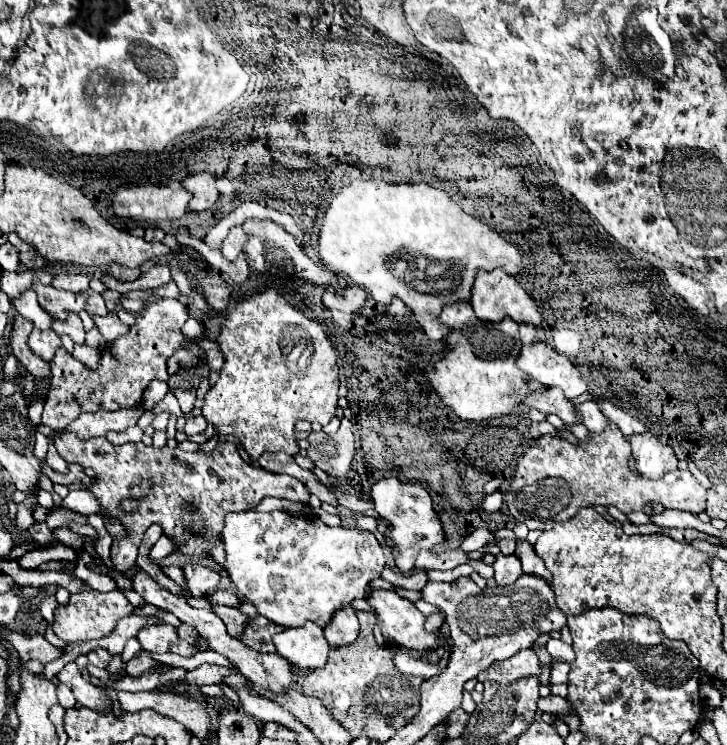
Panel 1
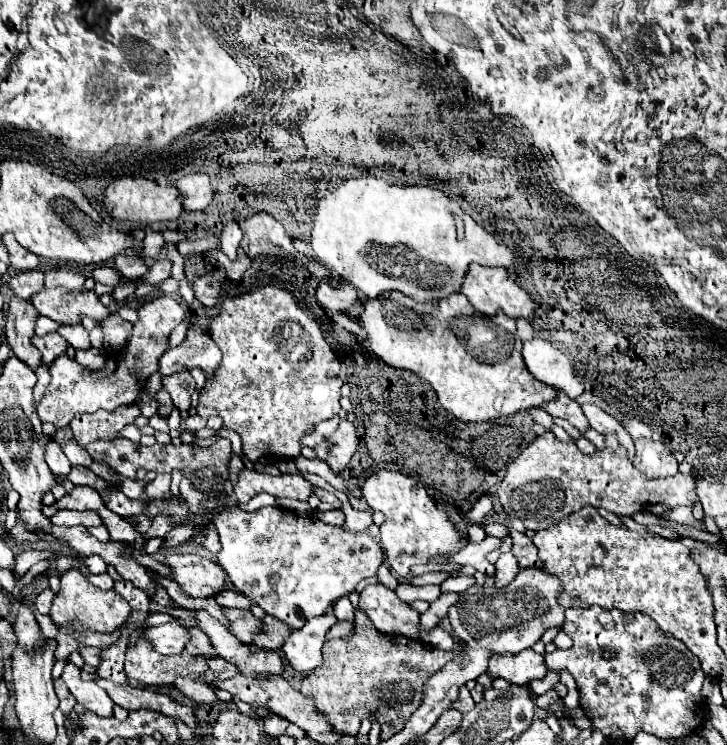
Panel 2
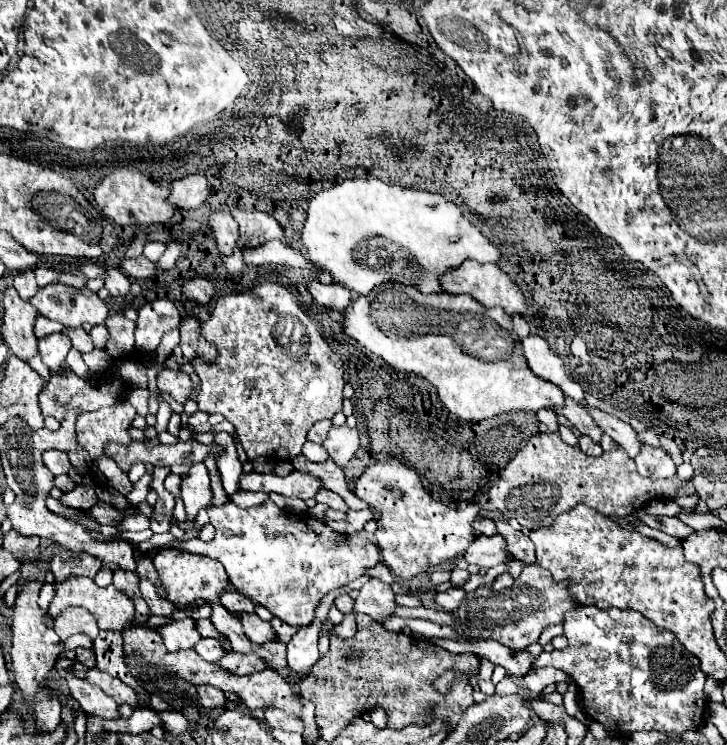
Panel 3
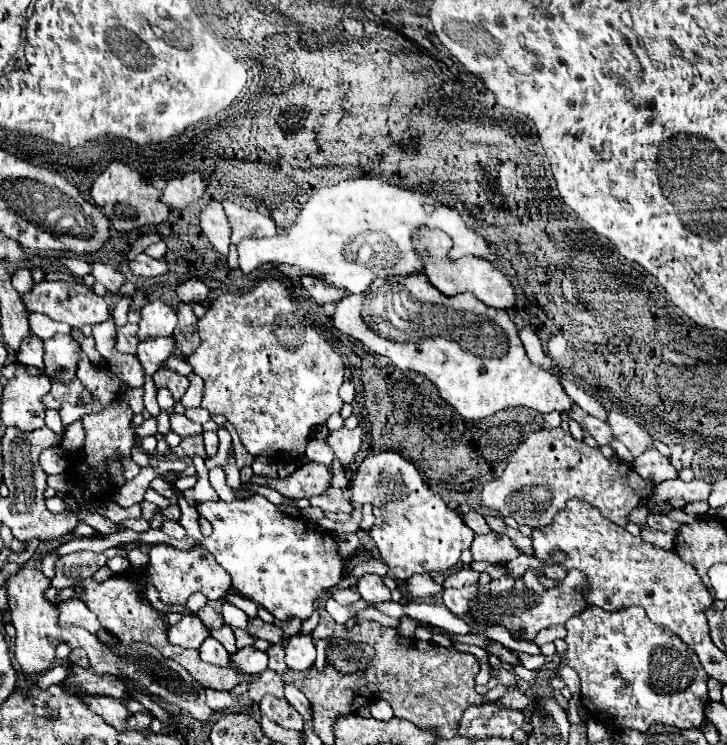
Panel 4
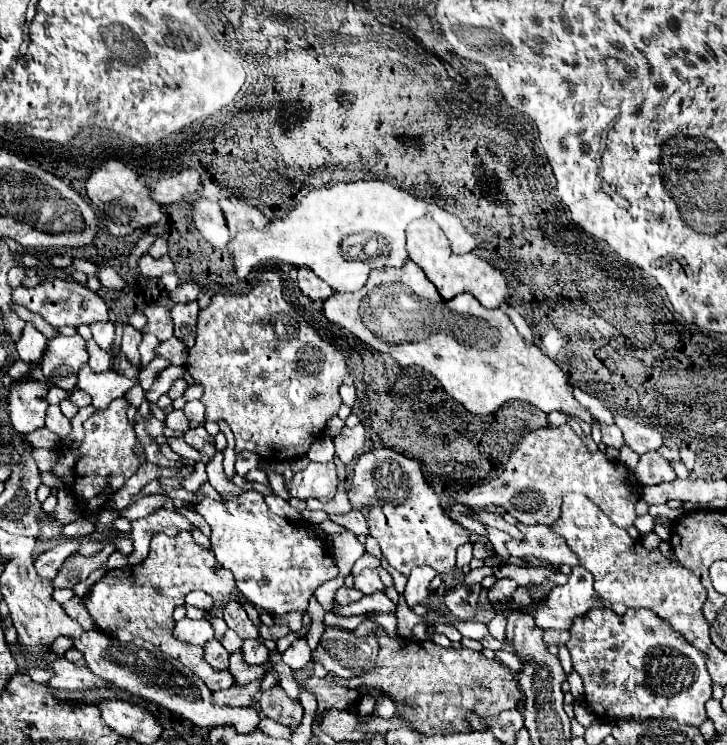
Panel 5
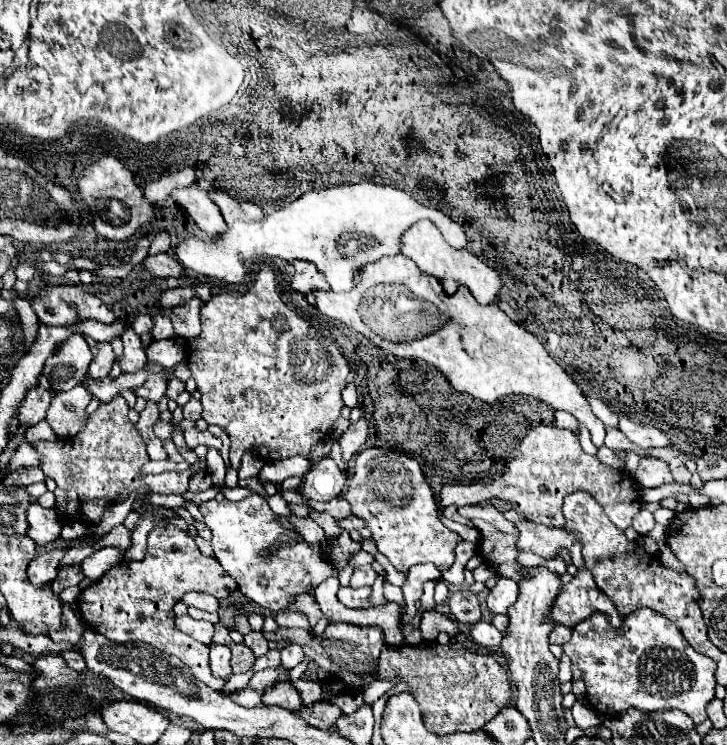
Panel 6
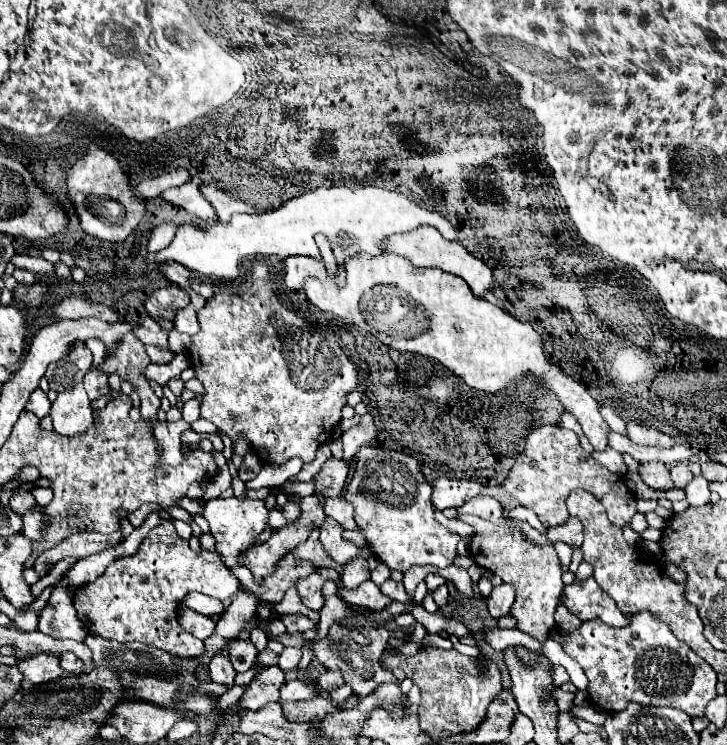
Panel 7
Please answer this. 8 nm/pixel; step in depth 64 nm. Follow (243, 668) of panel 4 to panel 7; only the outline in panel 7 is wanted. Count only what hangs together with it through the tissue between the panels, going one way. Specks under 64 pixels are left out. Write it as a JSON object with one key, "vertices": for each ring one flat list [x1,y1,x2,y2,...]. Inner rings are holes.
{"vertices":[[252,628,250,630,250,642,256,646,256,650,258,652,262,652,264,648,266,648,266,644,268,644,268,634,264,632,264,628]]}

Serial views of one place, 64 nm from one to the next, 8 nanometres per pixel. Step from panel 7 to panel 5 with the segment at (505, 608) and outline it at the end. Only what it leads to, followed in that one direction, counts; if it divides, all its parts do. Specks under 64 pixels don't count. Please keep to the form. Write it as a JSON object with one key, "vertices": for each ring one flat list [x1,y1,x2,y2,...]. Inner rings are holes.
{"vertices":[[502,578,502,580,496,580,496,584,488,590,488,600,492,604,500,602,500,600,506,600,508,596,512,596,512,592,518,588,518,584,510,578]]}

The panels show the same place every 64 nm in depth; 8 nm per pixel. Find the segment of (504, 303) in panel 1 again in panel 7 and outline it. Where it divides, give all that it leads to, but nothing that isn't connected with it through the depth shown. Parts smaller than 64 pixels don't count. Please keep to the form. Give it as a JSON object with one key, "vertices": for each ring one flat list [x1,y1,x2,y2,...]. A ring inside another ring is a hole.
{"vertices":[[418,226,414,230,410,230,410,232,390,236,388,244,386,244,386,252,396,252,396,254,408,258,416,268,438,268,442,272,460,276,478,298,484,298,484,294,488,290,492,290,492,284,494,284,492,270,490,270,490,266,484,260,474,258,460,242,448,242,432,226]]}

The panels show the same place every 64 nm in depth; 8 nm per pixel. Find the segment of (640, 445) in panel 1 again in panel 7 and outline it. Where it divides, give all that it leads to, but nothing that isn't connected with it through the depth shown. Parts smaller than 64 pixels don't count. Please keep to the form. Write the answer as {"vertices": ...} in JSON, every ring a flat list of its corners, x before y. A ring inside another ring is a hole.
{"vertices":[[644,462,638,466,638,474,646,486,652,490,672,490,674,482,670,480,670,470,662,462]]}

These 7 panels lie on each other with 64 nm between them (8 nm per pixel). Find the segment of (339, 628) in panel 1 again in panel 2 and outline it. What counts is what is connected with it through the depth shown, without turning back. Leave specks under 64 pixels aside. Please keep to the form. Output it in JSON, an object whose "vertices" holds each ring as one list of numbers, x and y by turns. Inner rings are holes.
{"vertices":[[344,598,344,600,338,600,336,604,334,604,334,608,332,608,332,614,336,616,336,620,354,620,354,608,352,608,352,604,350,604,350,600,348,598]]}

